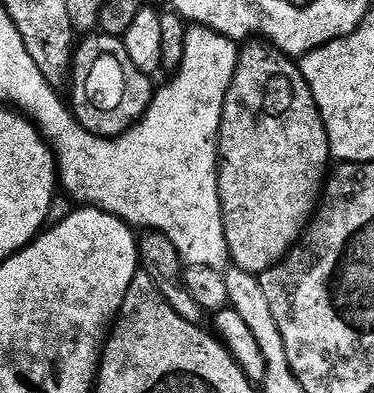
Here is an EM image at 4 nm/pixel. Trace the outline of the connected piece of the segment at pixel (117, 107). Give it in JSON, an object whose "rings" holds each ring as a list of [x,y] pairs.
{"rings":[[[88,33],[77,42],[72,53],[70,88],[72,116],[90,133],[115,139],[140,122],[154,94],[153,80],[126,53],[123,38],[103,33]]]}

